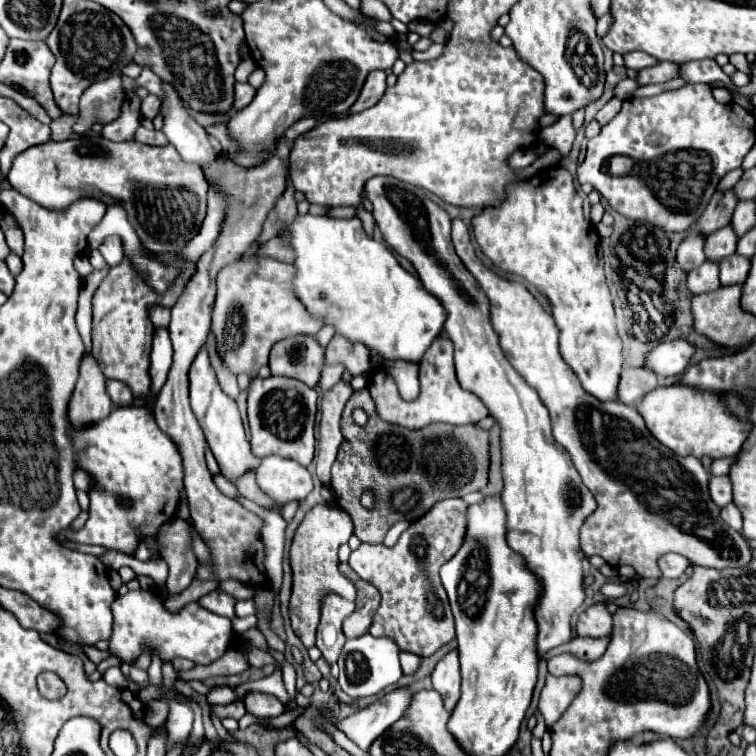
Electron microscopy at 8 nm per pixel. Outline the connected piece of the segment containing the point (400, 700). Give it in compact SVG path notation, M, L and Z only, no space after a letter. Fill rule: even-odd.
M390 691L366 709L360 709L346 719L332 719L332 723L360 749L368 749L376 737L380 737L392 723L404 715L408 703L412 699L412 693L408 691Z

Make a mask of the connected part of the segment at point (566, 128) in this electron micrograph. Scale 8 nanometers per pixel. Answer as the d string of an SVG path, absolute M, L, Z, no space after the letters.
M562 115L558 119L558 123L542 129L540 143L558 149L560 155L566 157L570 153L570 147L572 147L574 137L576 137L576 129L572 127L572 115Z

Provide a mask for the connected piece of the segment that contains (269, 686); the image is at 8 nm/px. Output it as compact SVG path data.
M277 668L273 674L257 681L248 681L234 688L236 695L245 695L249 689L268 693L277 697L285 706L290 701L290 697L284 687L282 672Z

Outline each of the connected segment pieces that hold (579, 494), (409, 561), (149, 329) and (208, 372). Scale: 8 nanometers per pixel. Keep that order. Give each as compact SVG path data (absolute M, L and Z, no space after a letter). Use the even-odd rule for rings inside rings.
M372 177L366 187L366 199L374 205L374 219L382 231L384 241L402 257L406 257L414 269L418 271L420 281L424 287L436 295L446 311L448 319L444 325L444 331L448 339L454 343L454 361L456 361L456 375L458 383L478 395L484 405L488 407L490 415L498 421L502 427L502 475L504 475L504 491L502 491L502 503L506 511L506 539L512 551L516 551L526 563L528 569L534 575L540 575L540 581L544 583L544 591L540 601L536 603L536 623L538 623L538 639L536 649L538 657L546 655L550 649L568 643L572 637L572 615L582 605L586 593L584 593L584 571L582 571L582 559L580 559L580 527L588 515L596 509L596 501L588 487L584 487L578 471L572 465L572 459L560 443L556 443L552 435L550 415L544 403L540 401L538 393L526 383L526 379L508 363L504 357L498 335L490 325L490 301L486 293L480 289L478 281L466 271L464 263L456 255L452 241L450 241L450 215L436 205L432 199L426 197L424 189L398 181L394 177Z
M446 499L436 503L422 519L414 521L398 539L398 543L394 547L384 547L384 545L368 545L362 543L356 551L352 551L350 555L350 567L368 583L372 583L380 595L382 595L382 603L374 614L374 623L369 628L369 633L374 637L382 637L388 635L392 637L396 643L400 643L402 651L412 651L420 657L428 657L432 653L436 653L442 645L450 643L456 633L454 633L454 617L448 605L448 597L446 591L440 583L440 567L452 557L456 555L456 551L460 549L460 543L464 541L464 527L466 527L466 511L468 511L468 503L462 499Z
M124 257L122 263L110 267L106 279L100 283L98 291L92 297L92 355L98 359L102 373L108 379L116 379L132 387L136 397L144 397L150 387L150 347L154 325L150 321L150 307L160 305L158 301L166 301L166 307L174 307L180 291L188 285L188 279L196 271L196 263L184 261L182 273L174 279L166 293L156 293L132 267L132 263Z
M206 349L200 351L200 355L194 359L194 363L190 367L190 403L192 403L194 415L204 431L204 437L220 465L220 473L224 475L224 479L234 483L248 469L256 469L260 465L260 459L256 455L252 455L252 451L250 451L250 443L246 439L238 407L218 385L218 379L210 365L210 357L208 357Z

